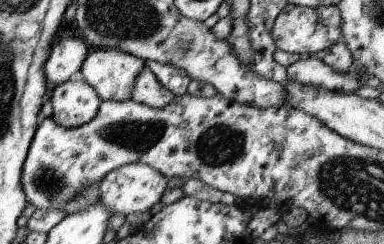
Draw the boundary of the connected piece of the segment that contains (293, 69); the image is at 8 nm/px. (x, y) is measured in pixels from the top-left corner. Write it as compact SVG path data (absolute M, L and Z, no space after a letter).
M311 55L305 61L297 61L287 67L287 79L307 85L307 87L319 87L333 93L353 93L361 87L359 77L355 77L351 71L347 75L341 75L333 71L333 67L319 61L319 57Z

